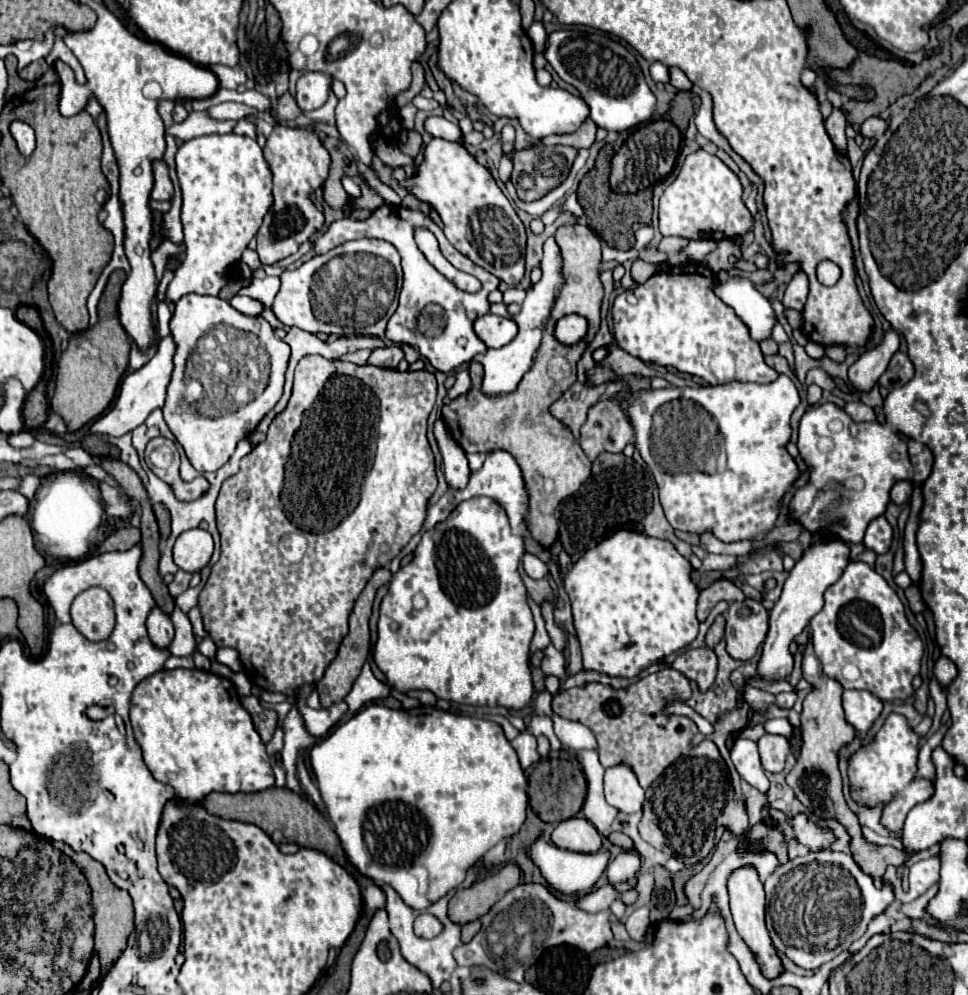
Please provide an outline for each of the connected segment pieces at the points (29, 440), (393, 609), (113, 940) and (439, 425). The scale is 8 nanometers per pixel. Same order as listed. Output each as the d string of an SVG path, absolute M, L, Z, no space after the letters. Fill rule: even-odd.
M21 431L21 433L15 433L15 435L9 435L9 445L15 447L15 449L25 449L25 447L31 447L35 437L29 433L29 431Z
M473 497L459 503L447 521L433 531L425 531L413 559L401 567L389 591L381 601L379 631L375 643L375 663L387 677L387 683L401 691L427 689L439 699L465 705L501 705L521 711L533 697L529 671L529 643L535 623L527 605L527 589L517 573L519 559L525 551L523 537L511 533L507 513L491 497ZM421 593L427 599L423 609L413 607L413 597Z
M57 843L57 847L67 853L75 865L83 871L83 875L89 881L89 887L93 891L93 907L95 907L95 953L101 959L101 971L103 975L111 969L111 965L119 959L119 953L123 953L123 949L127 947L127 937L133 931L133 903L131 903L131 895L119 887L115 887L111 883L111 879L107 877L103 865L99 865L99 861L95 861L93 857L87 857L87 853L77 853L73 849L69 849L67 845Z
M437 419L433 425L433 433L439 445L439 451L443 455L443 465L445 465L445 479L449 487L453 489L463 489L467 485L467 479L471 475L469 461L465 457L465 451L461 445L447 433L447 425L443 419Z

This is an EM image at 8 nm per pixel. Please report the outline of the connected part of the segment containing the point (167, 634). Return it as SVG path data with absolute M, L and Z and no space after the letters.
M157 607L151 611L151 615L147 619L147 631L149 631L151 643L155 647L159 647L159 649L167 649L171 645L171 641L173 641L173 623Z

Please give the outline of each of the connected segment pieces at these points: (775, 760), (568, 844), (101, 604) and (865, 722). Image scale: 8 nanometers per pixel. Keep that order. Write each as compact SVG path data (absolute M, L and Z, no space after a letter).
M765 733L759 739L759 753L761 753L761 763L765 771L771 773L781 773L785 765L785 757L789 753L789 739L781 735L769 735Z
M573 817L573 819L561 821L553 829L551 841L561 849L579 851L579 853L597 853L601 849L601 835L583 817Z
M101 587L85 589L71 605L71 619L77 631L89 641L107 639L115 627L111 595Z
M843 691L843 709L847 723L855 729L855 735L863 739L881 715L883 701L869 691Z

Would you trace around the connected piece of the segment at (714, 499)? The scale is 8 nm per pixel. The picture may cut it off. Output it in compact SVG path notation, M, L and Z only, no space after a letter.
M779 375L765 385L733 381L717 387L671 387L633 393L627 415L635 429L635 447L641 457L647 451L647 463L657 481L661 507L671 527L697 535L711 531L723 543L767 537L779 517L783 495L801 477L797 463L787 453L791 437L789 419L797 405L799 393L787 375Z

